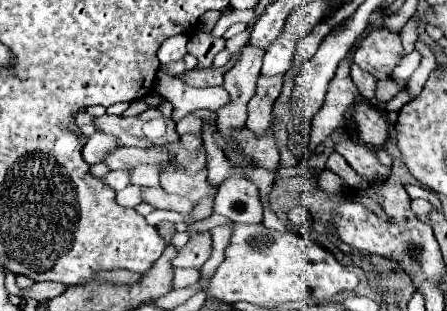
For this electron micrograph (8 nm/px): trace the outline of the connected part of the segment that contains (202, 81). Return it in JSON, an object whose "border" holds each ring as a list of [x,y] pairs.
{"border":[[[241,49],[237,53],[231,56],[231,61],[229,64],[223,68],[203,69],[203,71],[187,71],[185,75],[181,75],[181,79],[193,87],[211,87],[211,85],[223,85],[224,75],[234,66],[241,54]]]}

